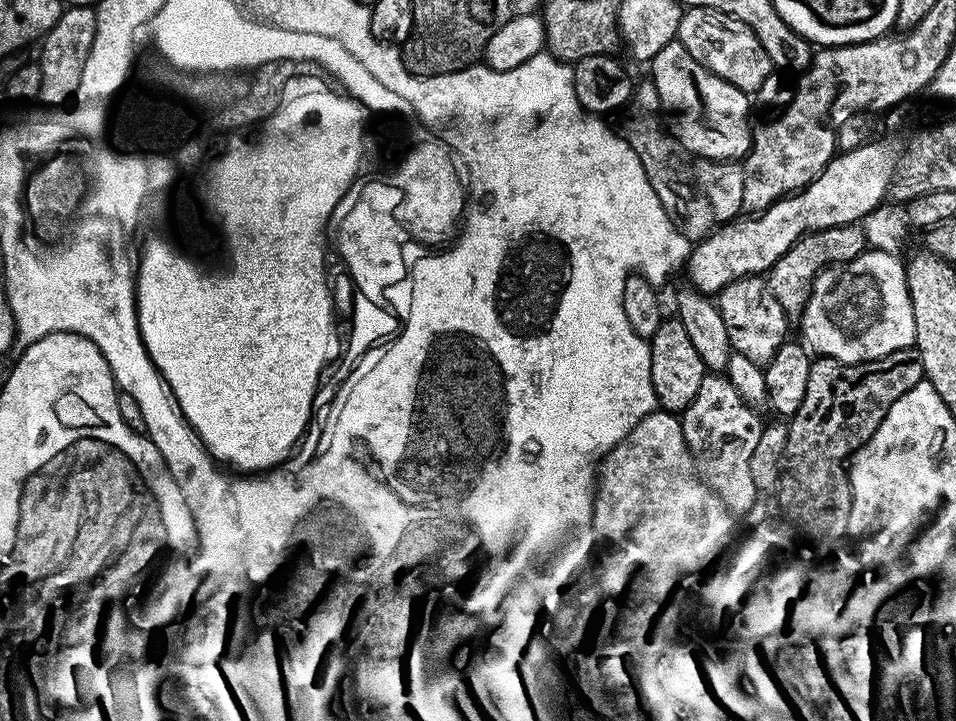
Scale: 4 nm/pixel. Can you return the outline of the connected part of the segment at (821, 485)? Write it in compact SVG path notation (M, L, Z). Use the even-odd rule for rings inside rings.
M915 347L894 350L894 354L865 364L847 364L829 356L813 359L802 406L787 421L786 472L792 475L792 480L785 482L785 492L780 496L783 515L801 533L804 531L810 539L831 546L839 545L844 539L852 505L850 461L874 430L878 430L890 406L906 390L914 390L922 379L924 367Z

